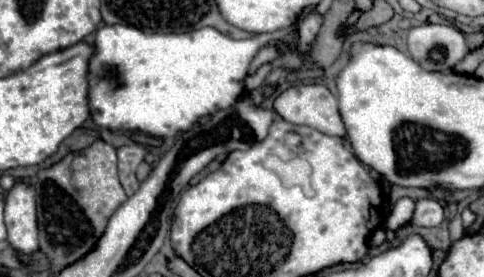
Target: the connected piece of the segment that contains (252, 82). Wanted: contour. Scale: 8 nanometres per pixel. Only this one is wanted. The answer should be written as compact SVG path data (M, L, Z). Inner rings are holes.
M263 64L255 74L251 74L251 76L247 76L247 80L245 80L245 86L247 86L247 90L253 90L253 88L259 88L261 84L263 84L263 80L267 78L267 74L271 72L271 64Z

